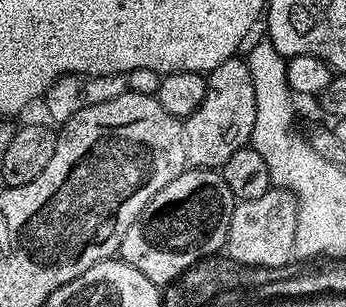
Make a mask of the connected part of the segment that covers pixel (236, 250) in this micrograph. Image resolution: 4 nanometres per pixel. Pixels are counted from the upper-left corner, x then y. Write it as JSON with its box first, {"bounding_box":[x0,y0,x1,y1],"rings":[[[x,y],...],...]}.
{"bounding_box":[225,187,297,269],"rings":[[[273,187],[266,192],[265,195],[262,195],[261,198],[250,199],[246,201],[237,202],[235,211],[230,217],[230,230],[227,231],[227,239],[225,241],[225,254],[232,260],[240,262],[244,265],[254,265],[254,266],[269,266],[271,269],[285,268],[287,262],[291,259],[293,260],[295,249],[294,249],[294,231],[297,230],[297,199],[288,189],[282,189],[279,187]]]}

